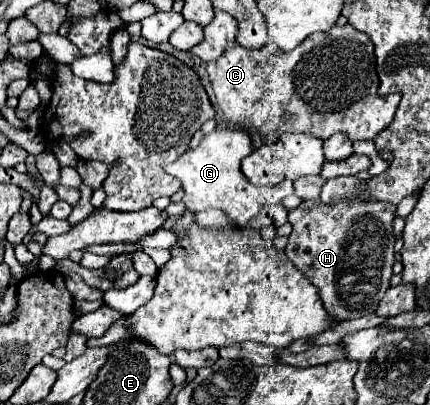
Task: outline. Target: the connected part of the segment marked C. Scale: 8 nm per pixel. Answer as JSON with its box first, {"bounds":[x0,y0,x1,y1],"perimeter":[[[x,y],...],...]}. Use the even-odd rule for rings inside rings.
{"bounds":[206,25,400,145],"perimeter":[[[336,25],[326,33],[312,33],[290,53],[280,51],[272,41],[254,51],[234,45],[220,59],[206,63],[206,71],[224,117],[232,123],[238,123],[240,127],[256,129],[266,145],[274,143],[286,131],[312,133],[320,139],[328,139],[334,133],[346,133],[350,141],[374,139],[384,127],[392,123],[400,103],[400,93],[390,93],[386,97],[378,95],[380,81],[376,75],[374,45],[366,33],[354,29],[352,25]],[[282,115],[288,115],[286,123],[282,121]]]}

